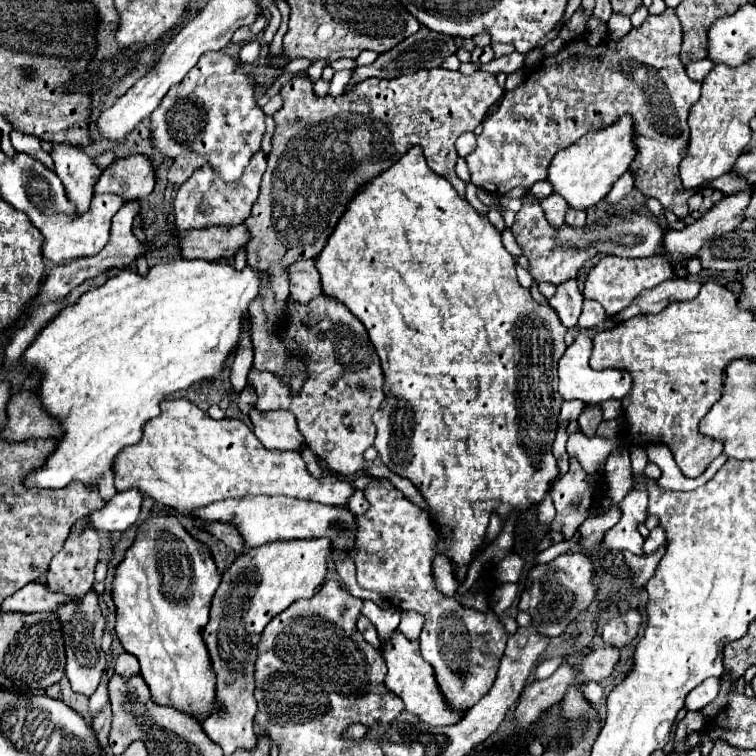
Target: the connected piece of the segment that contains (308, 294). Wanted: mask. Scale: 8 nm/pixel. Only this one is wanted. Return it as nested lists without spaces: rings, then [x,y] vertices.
[[[314,260],[290,266],[290,294],[296,302],[308,302],[320,294],[320,272]]]

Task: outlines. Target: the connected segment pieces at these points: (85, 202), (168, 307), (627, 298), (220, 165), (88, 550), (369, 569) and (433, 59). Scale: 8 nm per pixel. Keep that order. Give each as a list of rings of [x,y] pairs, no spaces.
[[[54,144],[52,160],[70,200],[78,206],[78,214],[86,212],[94,196],[94,184],[102,170],[82,148],[70,144]]]
[[[176,260],[170,264],[158,264],[154,268],[150,268],[148,276],[142,278],[138,272],[132,270],[120,270],[116,276],[108,278],[106,284],[88,290],[80,302],[76,306],[68,306],[64,310],[60,310],[60,314],[54,318],[54,322],[50,322],[42,334],[36,338],[36,342],[32,342],[26,352],[24,352],[24,364],[30,368],[30,372],[40,370],[42,374],[42,384],[38,388],[38,394],[42,398],[42,404],[46,408],[46,412],[60,422],[60,426],[64,428],[64,438],[58,440],[58,448],[54,454],[50,454],[50,458],[46,460],[46,464],[34,472],[30,472],[24,480],[24,484],[28,488],[38,486],[38,488],[64,488],[66,484],[70,484],[72,480],[80,480],[80,482],[88,482],[88,484],[100,484],[100,494],[108,500],[114,496],[114,474],[112,474],[112,458],[130,444],[136,444],[142,436],[142,426],[160,414],[160,402],[162,398],[166,398],[168,394],[174,392],[182,392],[188,390],[192,384],[198,384],[202,380],[210,380],[220,376],[222,366],[226,362],[226,358],[232,354],[232,350],[238,348],[240,342],[240,330],[242,330],[242,318],[248,316],[248,304],[260,294],[260,284],[266,276],[258,274],[252,268],[244,268],[242,272],[238,272],[236,268],[232,268],[228,262],[208,262],[208,260]]]
[[[654,254],[646,258],[622,258],[617,256],[604,256],[602,260],[590,268],[584,286],[584,298],[596,300],[602,304],[606,314],[616,314],[624,310],[642,290],[654,288],[658,284],[673,278],[673,268],[664,256]]]
[[[224,52],[204,54],[200,62],[184,76],[184,80],[172,90],[168,90],[168,94],[162,98],[160,106],[152,112],[150,118],[152,118],[152,142],[156,150],[164,152],[170,158],[176,158],[182,152],[202,154],[214,164],[214,168],[226,182],[234,182],[236,178],[240,178],[254,152],[260,150],[262,136],[266,132],[264,124],[266,116],[254,98],[254,76],[244,74],[244,68],[236,66],[234,60]]]
[[[86,526],[82,530],[72,530],[70,536],[66,538],[62,550],[54,554],[50,568],[48,568],[48,588],[62,592],[66,596],[84,596],[92,582],[94,582],[94,566],[98,562],[98,552],[100,552],[100,536],[98,530],[92,526]]]
[[[372,480],[364,488],[364,498],[370,508],[366,514],[356,516],[356,554],[354,554],[356,580],[362,588],[382,594],[396,608],[414,610],[426,618],[424,630],[418,638],[420,648],[422,648],[422,658],[434,668],[436,684],[440,686],[440,694],[444,694],[444,698],[448,698],[448,704],[456,706],[456,710],[464,710],[464,714],[466,714],[468,708],[472,708],[492,688],[492,682],[496,680],[496,670],[498,670],[500,658],[504,654],[508,632],[492,610],[482,614],[478,610],[464,608],[460,604],[460,596],[446,598],[444,594],[440,594],[436,590],[430,564],[436,554],[434,542],[438,538],[438,532],[430,524],[428,514],[422,508],[412,504],[398,488],[394,488],[390,484],[390,480]]]
[[[420,28],[414,36],[406,38],[404,42],[400,42],[392,50],[380,54],[374,64],[370,64],[370,66],[358,66],[352,72],[352,78],[346,84],[344,92],[350,92],[356,82],[362,82],[366,78],[396,78],[400,74],[410,74],[412,70],[420,70],[420,68],[426,68],[426,70],[428,68],[438,68],[444,62],[444,58],[448,58],[452,54],[456,54],[456,44],[454,44],[452,38],[448,38],[444,34],[436,34],[436,32],[428,30],[428,28]]]

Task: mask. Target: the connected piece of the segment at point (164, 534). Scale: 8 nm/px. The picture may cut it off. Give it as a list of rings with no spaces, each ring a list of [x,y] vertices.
[[[150,514],[138,528],[136,542],[126,552],[124,560],[116,568],[112,584],[112,598],[116,604],[116,634],[126,652],[138,658],[140,676],[150,688],[152,700],[160,706],[172,706],[180,712],[194,716],[200,724],[212,712],[220,710],[216,702],[216,674],[208,648],[202,640],[202,630],[208,624],[208,612],[220,576],[216,564],[206,546],[196,542],[180,524],[174,514]]]

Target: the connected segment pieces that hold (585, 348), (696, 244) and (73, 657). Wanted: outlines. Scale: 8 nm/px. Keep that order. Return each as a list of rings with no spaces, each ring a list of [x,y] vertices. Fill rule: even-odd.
[[[580,334],[574,340],[574,344],[568,346],[566,354],[562,356],[562,360],[558,364],[558,376],[560,376],[558,390],[560,390],[562,398],[564,400],[582,400],[584,404],[600,404],[610,398],[616,398],[616,400],[624,398],[628,394],[628,390],[632,388],[630,374],[624,370],[604,370],[604,372],[592,370],[588,364],[590,352],[592,352],[592,340],[586,334]]]
[[[752,188],[748,190],[740,190],[740,192],[734,192],[730,196],[724,196],[720,202],[716,202],[702,218],[698,218],[694,224],[682,228],[682,230],[668,230],[666,236],[664,236],[664,248],[668,250],[666,252],[666,258],[668,262],[676,262],[676,260],[682,260],[682,258],[690,258],[694,256],[704,242],[724,234],[724,232],[730,232],[734,228],[738,228],[744,220],[744,206],[748,206],[748,198],[752,198]]]
[[[88,592],[82,602],[72,602],[72,604],[64,604],[58,610],[60,622],[62,622],[62,632],[64,632],[64,646],[66,646],[66,656],[68,656],[68,664],[66,664],[66,676],[72,684],[72,690],[84,696],[92,696],[94,690],[98,688],[102,670],[104,670],[104,652],[100,648],[100,640],[102,640],[102,630],[104,630],[104,616],[100,614],[100,606],[98,606],[98,596],[96,592]]]

